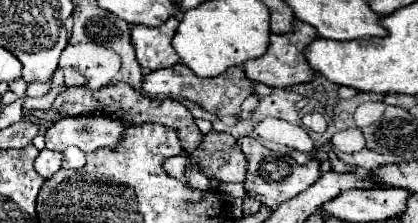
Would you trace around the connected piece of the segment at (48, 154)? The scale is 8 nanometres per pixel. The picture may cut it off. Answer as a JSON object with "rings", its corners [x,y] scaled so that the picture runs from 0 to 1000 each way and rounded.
{"rings":[[[105,668],[105,677],[96,677],[96,695],[86,704],[81,749],[86,749],[86,767],[91,767],[105,803],[120,803],[120,794],[144,758],[144,731],[148,731],[148,686]]]}

